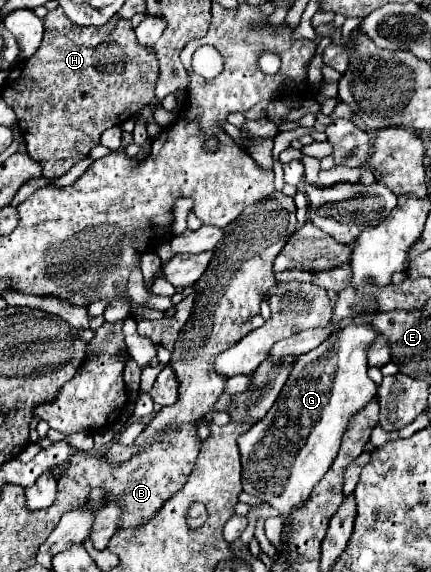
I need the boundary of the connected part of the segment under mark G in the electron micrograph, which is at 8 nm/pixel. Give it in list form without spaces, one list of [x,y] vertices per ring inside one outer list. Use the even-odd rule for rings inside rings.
[[[349,325],[347,329],[335,329],[335,333],[327,341],[323,341],[323,345],[319,345],[311,353],[301,355],[299,361],[295,361],[291,377],[287,379],[287,385],[283,387],[279,401],[275,401],[275,405],[259,423],[255,423],[249,431],[245,431],[237,439],[243,465],[241,471],[243,491],[279,509],[283,519],[289,519],[291,509],[295,505],[307,501],[315,483],[319,483],[319,479],[327,473],[333,459],[337,457],[341,437],[351,417],[359,409],[363,409],[367,401],[375,397],[377,385],[367,377],[367,355],[365,355],[367,343],[371,343],[375,337],[377,337],[375,329],[367,329],[365,325],[361,327]]]

